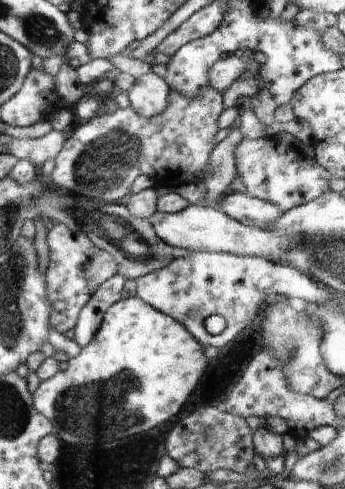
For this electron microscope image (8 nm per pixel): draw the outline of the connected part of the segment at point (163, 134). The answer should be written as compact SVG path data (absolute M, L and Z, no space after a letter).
M209 85L206 88L200 88L202 92L194 98L186 98L186 96L182 96L182 94L178 94L176 90L170 90L170 96L168 96L168 106L166 106L166 110L162 110L162 114L156 114L153 118L143 118L140 114L134 112L134 110L123 101L123 99L119 96L119 100L121 103L118 108L112 112L98 112L93 118L90 118L88 121L82 121L76 128L74 128L73 132L70 132L70 138L64 140L64 146L62 146L62 150L58 152L56 157L56 168L54 168L54 172L50 177L50 181L56 186L60 186L60 188L66 188L68 192L71 194L80 194L81 196L88 196L88 198L95 199L96 201L117 203L124 202L130 193L130 188L132 187L132 182L142 176L148 176L150 180L156 185L160 185L162 187L174 188L176 185L182 184L198 184L198 182L202 182L206 180L206 170L208 170L208 162L210 162L210 154L213 152L215 146L217 145L215 142L215 136L218 132L218 118L220 114L225 110L223 106L223 96L218 92L218 90L214 90L214 88Z

